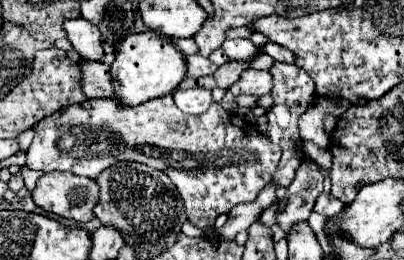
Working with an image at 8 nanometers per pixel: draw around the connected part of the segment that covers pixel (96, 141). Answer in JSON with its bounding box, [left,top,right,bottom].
[26,95,282,231]

